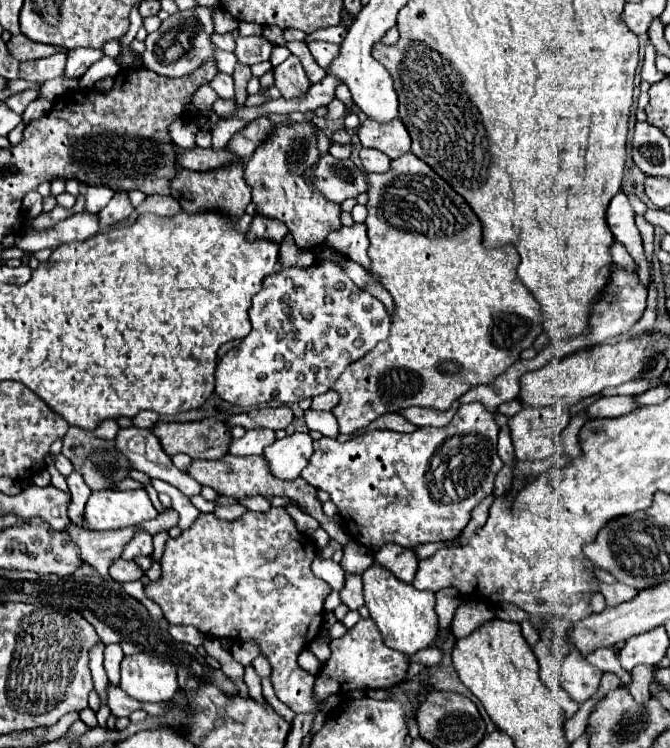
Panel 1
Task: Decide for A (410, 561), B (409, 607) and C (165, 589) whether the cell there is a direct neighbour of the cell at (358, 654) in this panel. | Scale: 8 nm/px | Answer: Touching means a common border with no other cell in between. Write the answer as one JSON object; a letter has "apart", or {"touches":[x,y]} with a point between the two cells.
{"A":"apart","B":{"touches":[384,640]},"C":{"touches":[313,692]}}

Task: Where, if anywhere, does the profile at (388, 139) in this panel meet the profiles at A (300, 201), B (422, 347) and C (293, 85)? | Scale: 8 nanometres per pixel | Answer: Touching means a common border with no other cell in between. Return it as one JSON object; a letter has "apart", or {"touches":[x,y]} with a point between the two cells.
{"A":"apart","B":{"touches":[400,155]},"C":"apart"}

